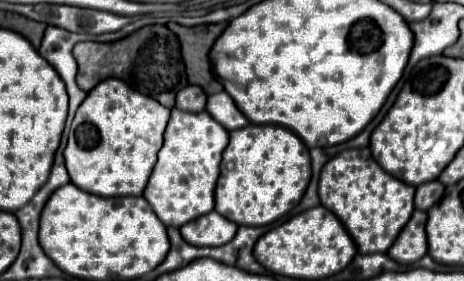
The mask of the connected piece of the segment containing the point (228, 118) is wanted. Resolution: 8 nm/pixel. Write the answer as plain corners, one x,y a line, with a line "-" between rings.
219,92
219,94
213,94
207,98
207,108
205,108
209,114
213,114
213,118
223,126
227,128
229,132
231,130
237,130
237,128
243,128
249,124
249,120
243,116
243,112
235,106
235,102
231,100
231,96
227,92

